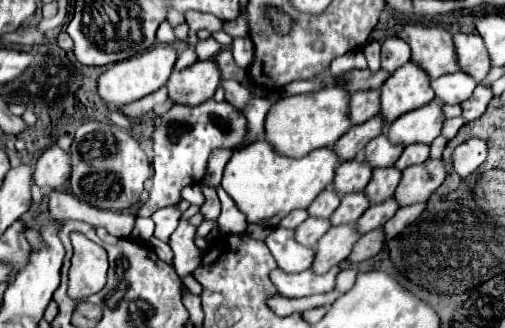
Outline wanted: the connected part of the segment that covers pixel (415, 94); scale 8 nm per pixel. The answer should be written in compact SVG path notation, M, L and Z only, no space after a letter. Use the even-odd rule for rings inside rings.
M415 61L399 67L381 87L381 115L395 121L399 115L423 107L435 93L431 93L431 77Z

